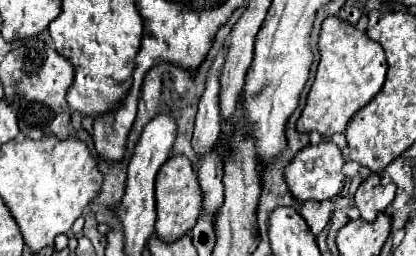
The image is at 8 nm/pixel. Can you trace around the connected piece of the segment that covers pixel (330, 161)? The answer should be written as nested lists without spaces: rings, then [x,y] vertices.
[[[324,140],[316,146],[308,144],[306,148],[302,148],[294,158],[292,162],[286,166],[286,184],[292,192],[292,196],[300,202],[306,202],[306,200],[326,200],[326,198],[334,198],[342,192],[344,188],[344,172],[342,172],[342,166],[344,166],[344,158],[340,154],[340,150],[336,148],[334,142],[330,140]]]

